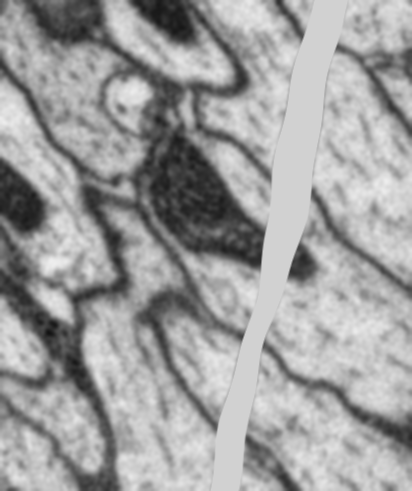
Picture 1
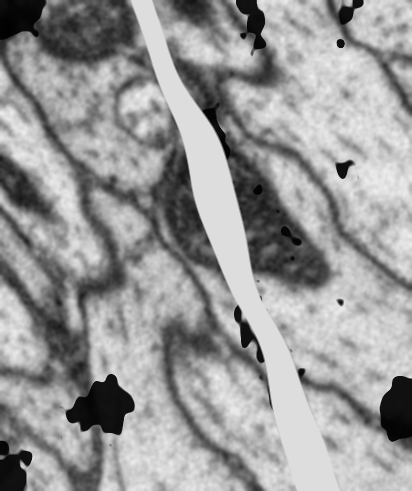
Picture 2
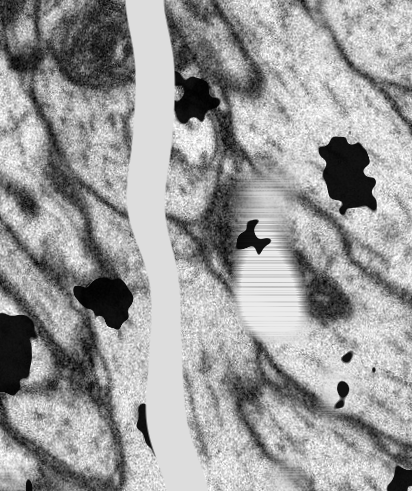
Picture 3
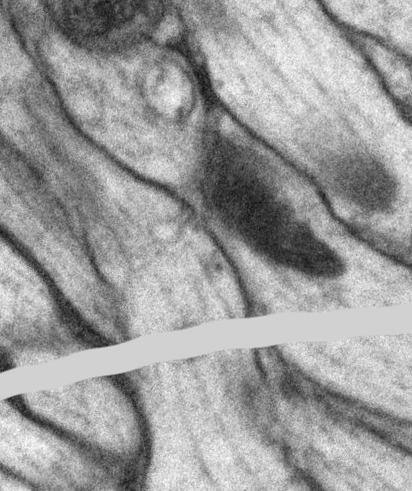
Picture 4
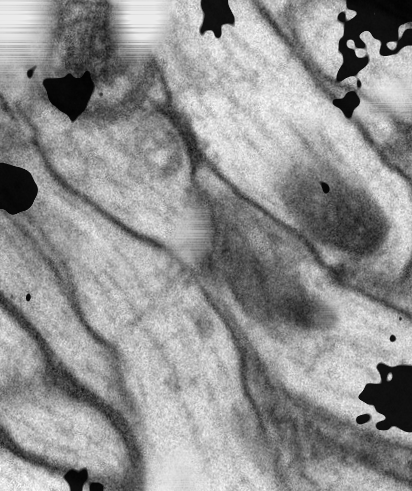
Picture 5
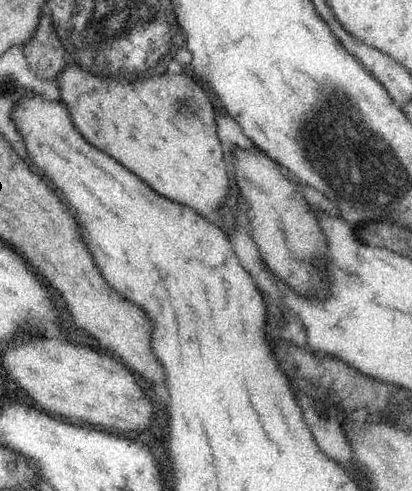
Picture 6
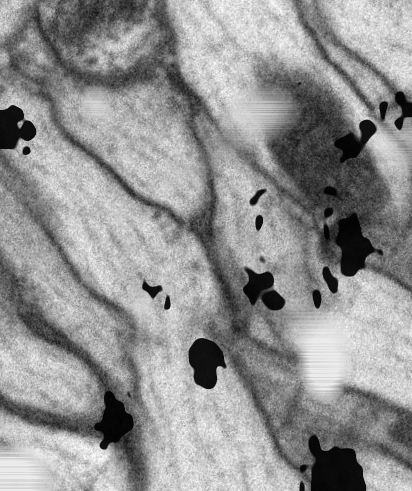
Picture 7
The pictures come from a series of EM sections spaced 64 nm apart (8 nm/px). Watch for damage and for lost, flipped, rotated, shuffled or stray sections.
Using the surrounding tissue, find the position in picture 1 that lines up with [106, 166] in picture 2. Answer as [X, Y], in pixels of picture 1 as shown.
[97, 160]

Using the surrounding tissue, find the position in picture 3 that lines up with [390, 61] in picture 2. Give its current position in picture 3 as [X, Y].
[393, 89]

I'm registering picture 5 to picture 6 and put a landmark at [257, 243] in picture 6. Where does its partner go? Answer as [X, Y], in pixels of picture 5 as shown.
[234, 285]

